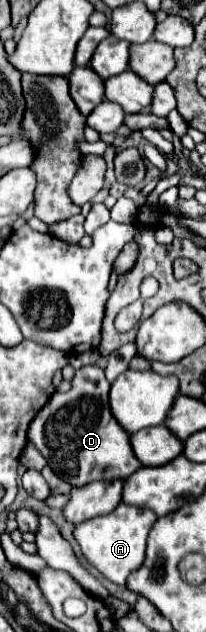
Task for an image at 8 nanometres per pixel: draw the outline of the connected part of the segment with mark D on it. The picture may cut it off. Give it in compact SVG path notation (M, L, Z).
M97 365L81 367L71 381L71 389L67 393L55 393L29 425L29 441L47 459L53 473L73 487L93 481L127 479L141 467L129 447L129 435L109 411L107 395L109 381L103 369Z

